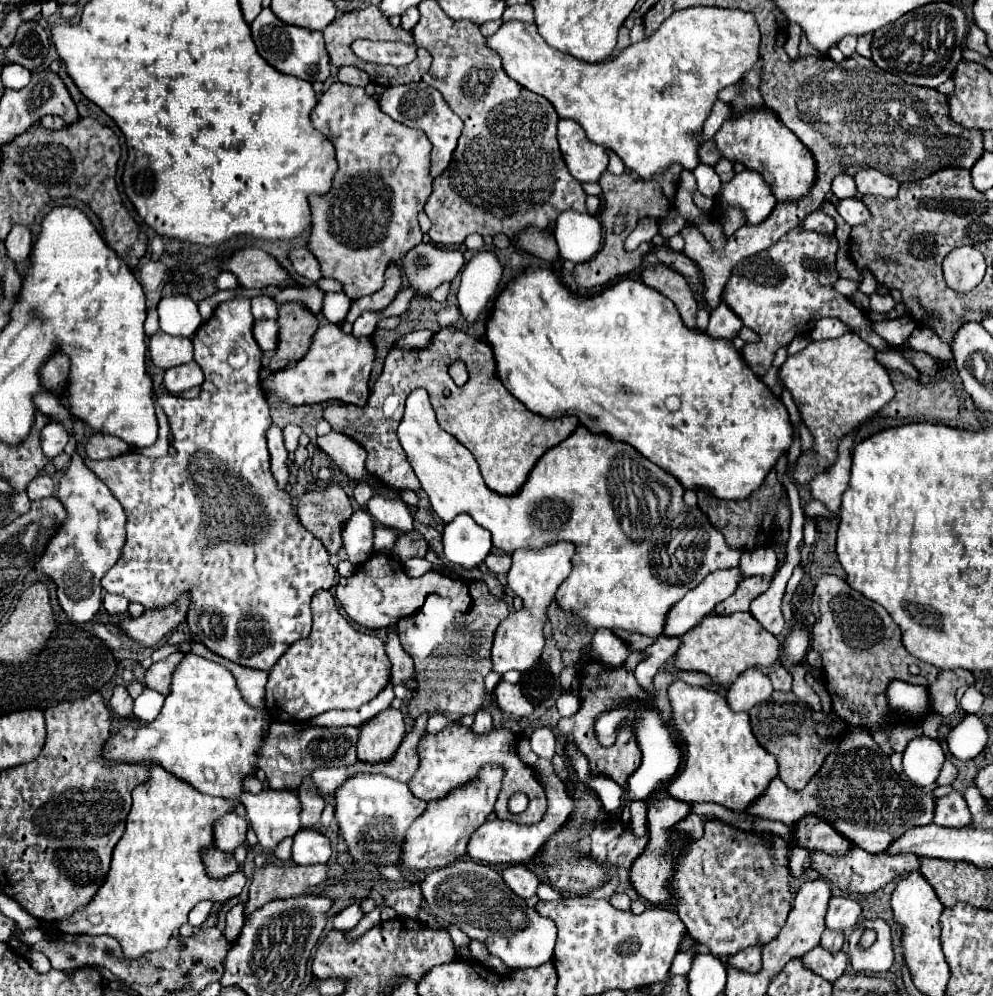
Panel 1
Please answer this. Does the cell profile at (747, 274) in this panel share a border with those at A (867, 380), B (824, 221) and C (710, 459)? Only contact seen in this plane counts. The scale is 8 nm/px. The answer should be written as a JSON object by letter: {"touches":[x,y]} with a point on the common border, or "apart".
{"A":{"touches":[864,340]},"B":{"touches":[814,231]},"C":{"touches":[749,365]}}

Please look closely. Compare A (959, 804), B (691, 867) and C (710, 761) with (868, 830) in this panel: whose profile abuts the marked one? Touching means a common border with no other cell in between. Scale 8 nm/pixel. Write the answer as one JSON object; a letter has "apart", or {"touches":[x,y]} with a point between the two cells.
{"A":{"touches":[933,809]},"B":{"touches":[829,824]},"C":{"touches":[761,793]}}

